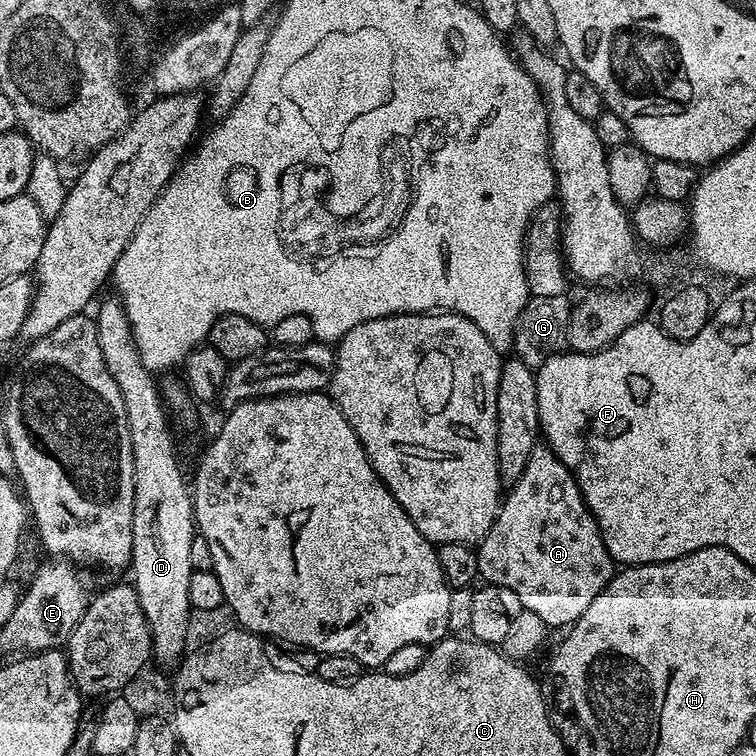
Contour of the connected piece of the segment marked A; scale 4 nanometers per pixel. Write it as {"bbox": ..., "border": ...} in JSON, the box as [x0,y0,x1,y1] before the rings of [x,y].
{"bbox":[476,446,614,630],"border":[[[537,446],[530,454],[530,462],[526,462],[526,470],[522,470],[522,478],[515,480],[510,485],[512,492],[503,497],[500,513],[496,515],[496,520],[490,526],[490,530],[484,535],[483,540],[480,541],[476,548],[476,557],[478,558],[478,570],[480,571],[479,579],[484,584],[497,584],[506,590],[518,594],[518,602],[521,609],[525,612],[533,612],[538,614],[538,618],[542,618],[542,622],[548,624],[549,629],[561,630],[567,629],[569,626],[575,624],[578,618],[582,618],[582,614],[586,614],[586,606],[590,606],[590,602],[594,602],[594,598],[598,598],[598,594],[602,594],[602,590],[611,582],[614,575],[614,561],[612,555],[606,550],[606,542],[604,541],[604,534],[600,531],[596,515],[588,509],[588,502],[582,498],[580,493],[580,483],[576,481],[576,476],[573,474],[571,468],[564,465],[564,461],[560,460],[556,453],[547,446]]]}

